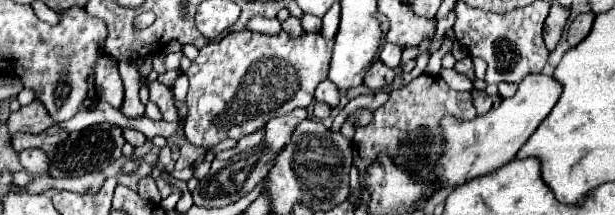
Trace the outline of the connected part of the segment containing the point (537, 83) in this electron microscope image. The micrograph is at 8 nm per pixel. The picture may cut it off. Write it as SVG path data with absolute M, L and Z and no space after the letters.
M539 72L539 74L525 76L523 82L519 84L517 94L511 96L511 98L505 98L499 108L489 110L485 116L477 116L475 120L469 120L469 122L455 120L453 116L445 116L443 118L443 136L445 136L447 144L445 144L443 156L439 158L439 176L443 176L443 184L439 184L439 188L459 186L459 184L463 184L471 178L489 174L491 170L509 162L519 152L519 148L525 144L525 140L537 130L537 126L543 122L543 118L547 118L547 114L553 110L553 106L557 104L557 98L561 96L561 90L563 88L559 86L559 82L553 76L547 76L547 74Z

